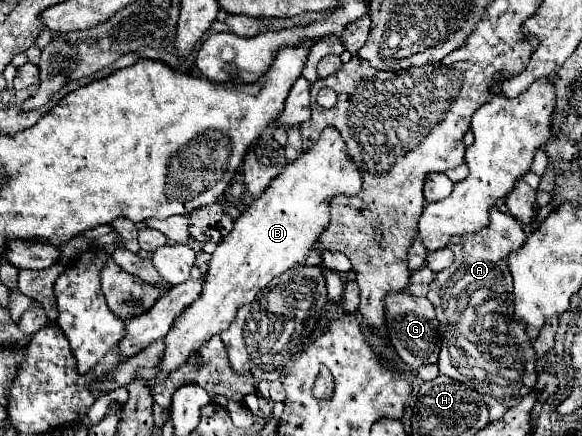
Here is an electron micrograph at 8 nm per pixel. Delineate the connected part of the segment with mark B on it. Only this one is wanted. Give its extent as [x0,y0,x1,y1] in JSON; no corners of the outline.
[147,128,361,390]

